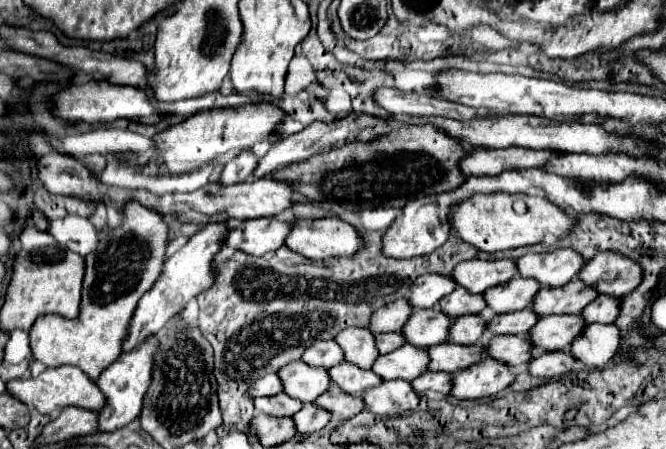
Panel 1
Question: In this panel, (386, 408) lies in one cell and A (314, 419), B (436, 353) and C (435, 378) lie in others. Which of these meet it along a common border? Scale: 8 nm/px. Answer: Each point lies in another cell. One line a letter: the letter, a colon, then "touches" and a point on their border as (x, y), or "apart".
A: apart
B: apart
C: touches (413, 389)

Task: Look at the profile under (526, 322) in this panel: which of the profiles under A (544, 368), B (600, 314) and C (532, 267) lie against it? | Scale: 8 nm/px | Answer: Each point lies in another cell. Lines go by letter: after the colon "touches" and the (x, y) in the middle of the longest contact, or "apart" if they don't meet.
A: apart
B: apart
C: apart

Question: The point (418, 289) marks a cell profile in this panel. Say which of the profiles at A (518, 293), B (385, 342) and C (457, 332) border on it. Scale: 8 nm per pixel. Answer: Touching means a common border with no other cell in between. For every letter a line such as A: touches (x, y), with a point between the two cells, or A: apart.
A: apart
B: apart
C: apart

